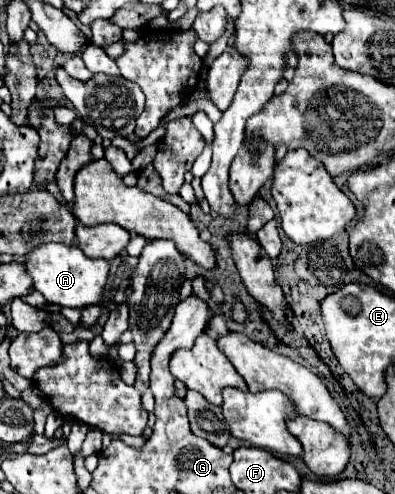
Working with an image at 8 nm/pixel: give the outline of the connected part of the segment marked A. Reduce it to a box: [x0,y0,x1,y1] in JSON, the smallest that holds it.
[25,243,111,309]

